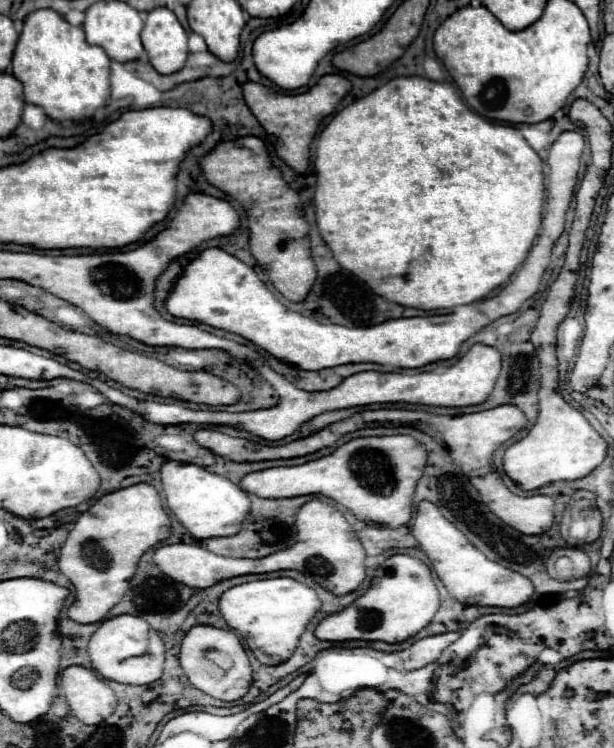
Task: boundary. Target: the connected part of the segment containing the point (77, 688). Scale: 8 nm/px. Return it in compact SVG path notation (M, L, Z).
M66 667L60 675L72 715L84 725L98 725L116 709L114 691L86 667Z

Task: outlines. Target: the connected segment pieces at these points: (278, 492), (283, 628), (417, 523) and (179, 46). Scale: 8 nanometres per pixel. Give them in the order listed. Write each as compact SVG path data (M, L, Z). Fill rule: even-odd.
M410 435L360 437L344 443L332 455L296 467L272 467L242 477L240 487L258 497L298 497L322 493L350 509L360 521L384 527L408 523L416 483L426 465L426 449Z
M270 577L230 587L220 595L218 609L226 623L246 639L262 665L280 665L294 653L300 635L320 609L320 599L314 589L296 579Z
M420 501L416 507L412 535L418 541L420 549L428 555L432 569L448 589L448 593L466 605L492 605L492 607L518 607L524 605L532 593L534 585L528 577L506 569L488 557L484 557L468 539L458 531L434 503Z
M156 7L148 13L142 29L142 45L158 73L174 73L184 67L188 55L188 33L168 7Z

